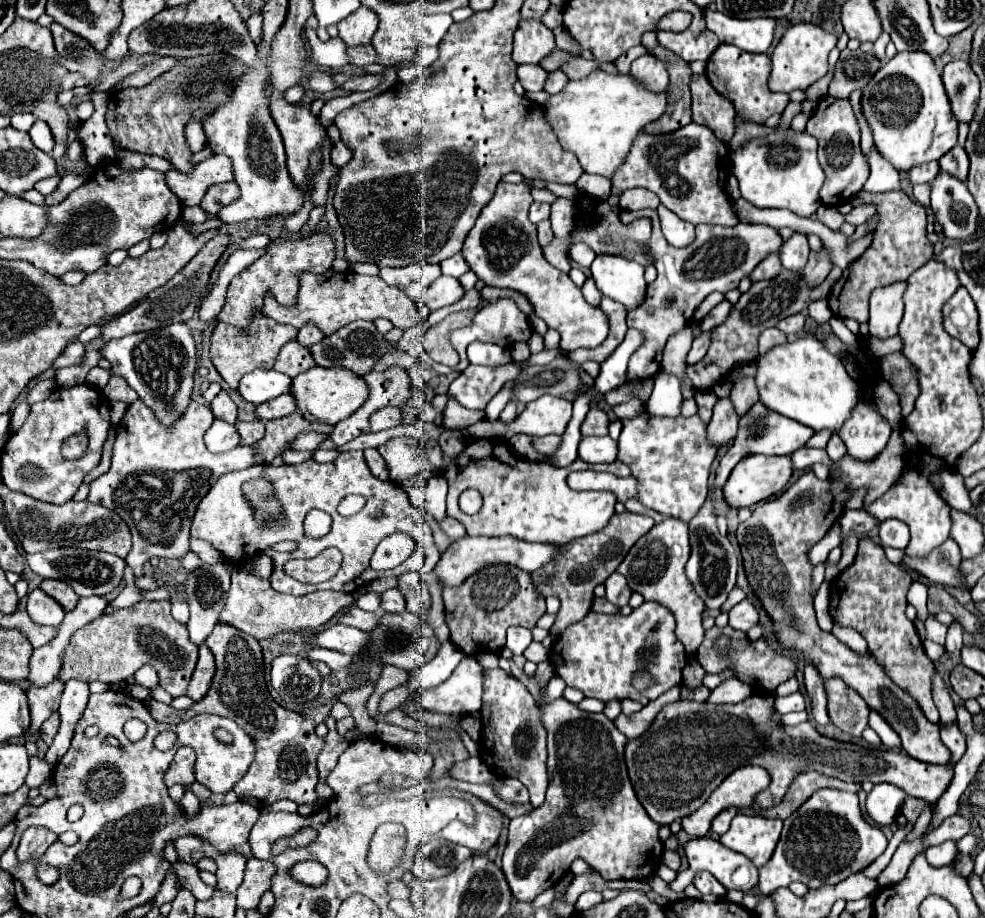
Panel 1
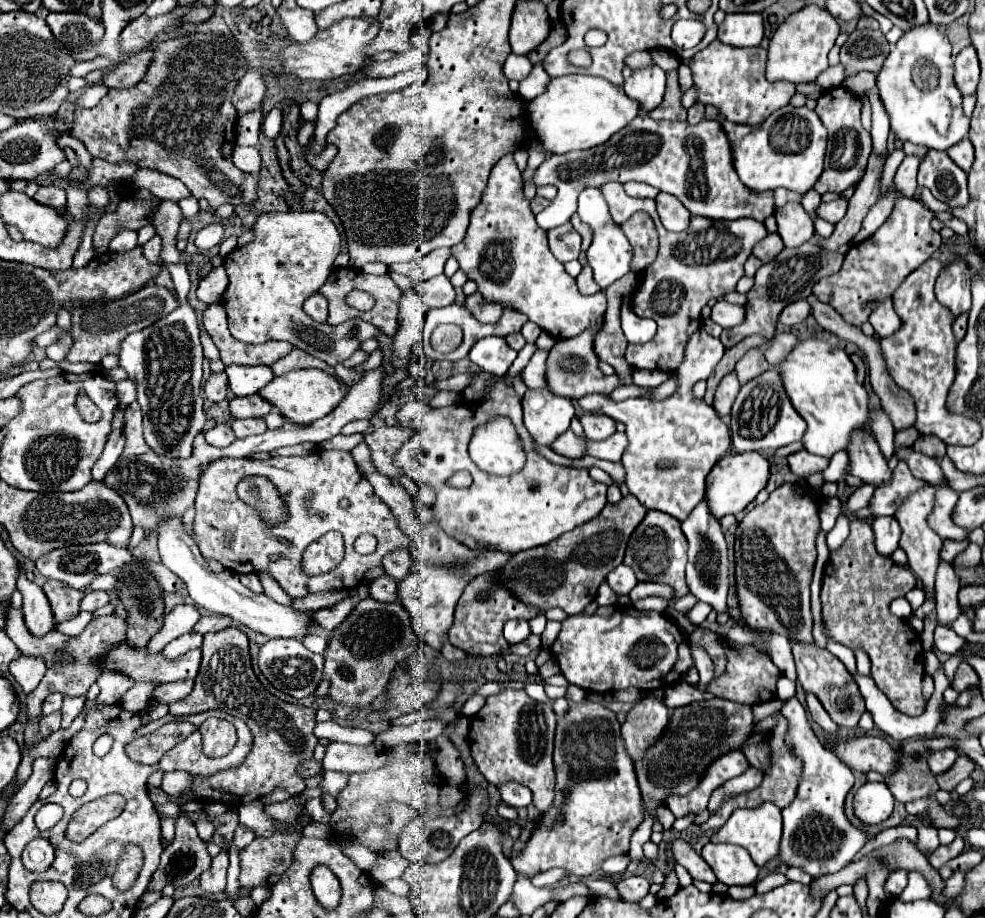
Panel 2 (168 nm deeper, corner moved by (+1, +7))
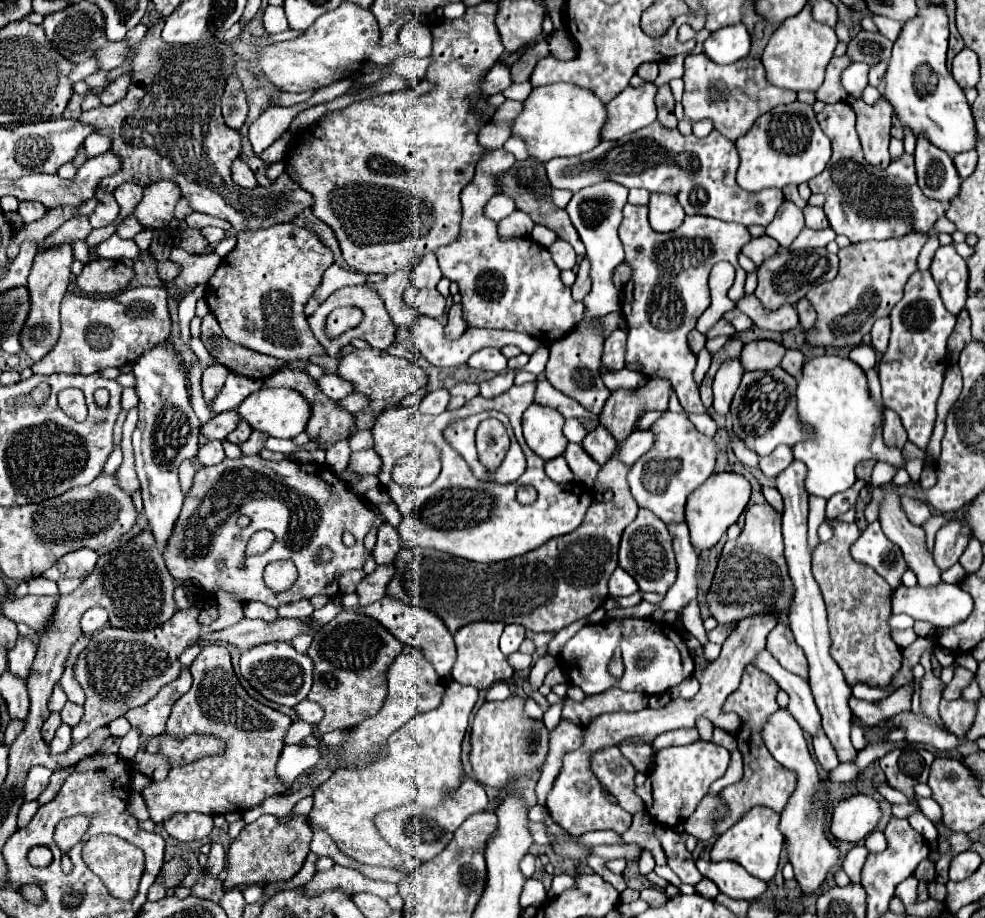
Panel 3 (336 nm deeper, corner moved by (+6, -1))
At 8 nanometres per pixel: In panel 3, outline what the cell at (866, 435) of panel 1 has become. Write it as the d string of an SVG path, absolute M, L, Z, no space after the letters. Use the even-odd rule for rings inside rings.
M884 485L884 503L880 509L880 523L890 541L894 541L908 561L908 567L916 573L918 583L928 587L940 583L940 573L932 561L932 555L926 547L924 531L918 525L912 525L902 507L900 507L900 495L896 487Z

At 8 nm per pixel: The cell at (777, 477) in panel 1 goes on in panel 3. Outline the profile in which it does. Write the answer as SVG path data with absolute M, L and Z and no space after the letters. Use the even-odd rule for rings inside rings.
M730 471L708 477L704 485L700 485L698 489L690 493L686 501L686 509L684 509L684 519L690 529L692 547L698 549L700 553L712 549L720 541L720 537L726 533L726 529L738 521L748 499L750 499L750 483L744 477Z

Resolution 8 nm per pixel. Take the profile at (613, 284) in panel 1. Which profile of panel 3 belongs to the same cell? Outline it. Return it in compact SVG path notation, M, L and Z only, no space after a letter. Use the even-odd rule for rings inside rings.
M600 181L592 187L576 191L566 207L572 225L576 227L582 243L586 245L586 257L592 263L592 291L582 299L584 317L580 325L588 323L594 317L604 317L612 311L622 309L620 291L612 283L612 271L616 265L624 261L624 247L622 241L618 239L618 227L622 221L622 207L626 205L626 197L628 197L628 189L624 185L614 181Z

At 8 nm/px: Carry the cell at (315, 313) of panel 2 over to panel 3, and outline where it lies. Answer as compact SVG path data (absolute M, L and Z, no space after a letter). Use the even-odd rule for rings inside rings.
M336 263L332 267L328 267L322 275L322 283L318 285L318 289L314 291L314 295L308 299L306 303L306 315L312 315L318 305L328 299L336 289L342 289L342 287L348 287L348 285L362 285L366 281L366 275L362 273L354 273L354 271L346 271L342 267L338 267Z

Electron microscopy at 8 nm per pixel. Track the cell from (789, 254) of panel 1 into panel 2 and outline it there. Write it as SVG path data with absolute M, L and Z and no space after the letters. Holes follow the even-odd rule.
M787 203L781 209L775 209L777 225L779 225L779 235L785 243L785 247L793 249L809 241L815 233L811 217L805 213L801 203Z

